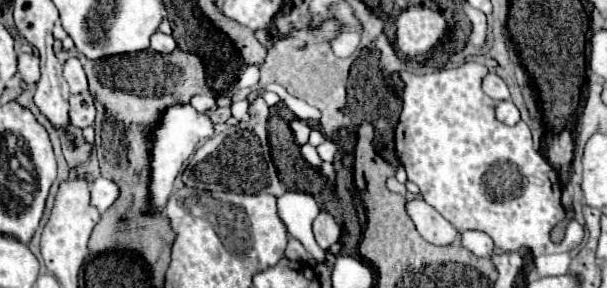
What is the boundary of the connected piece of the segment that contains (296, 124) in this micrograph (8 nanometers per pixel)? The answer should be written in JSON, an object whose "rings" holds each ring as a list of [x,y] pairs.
{"rings":[[[293,116],[293,118],[289,120],[289,126],[291,126],[293,134],[295,134],[295,140],[297,140],[299,144],[305,144],[307,138],[309,138],[309,126],[307,126],[301,118],[297,118],[297,116]]]}

